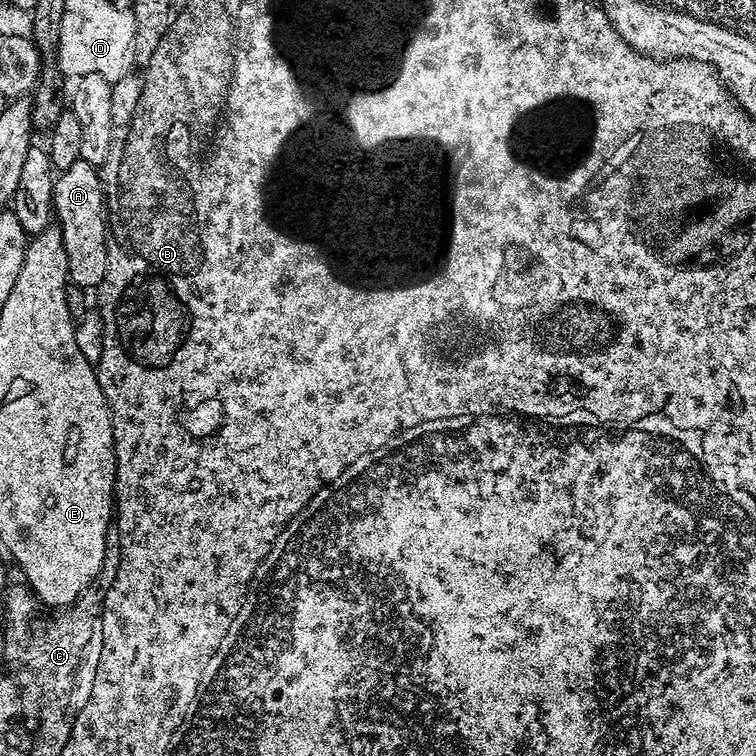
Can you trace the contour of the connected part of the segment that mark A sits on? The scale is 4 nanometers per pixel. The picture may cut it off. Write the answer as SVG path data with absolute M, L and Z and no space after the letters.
M78 160L69 169L61 171L54 179L52 210L55 223L62 230L62 242L66 242L66 266L71 283L85 290L99 289L100 283L106 278L108 269L108 201L104 199L104 181L97 165Z

